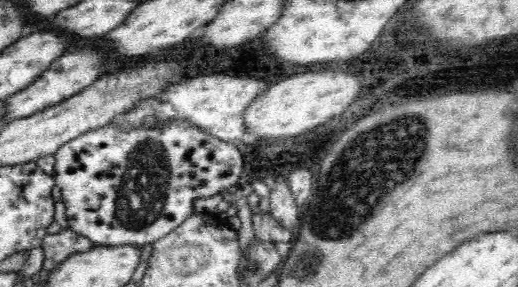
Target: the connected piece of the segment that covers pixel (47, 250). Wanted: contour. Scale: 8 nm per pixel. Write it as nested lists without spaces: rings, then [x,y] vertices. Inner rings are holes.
[[[68,227],[56,234],[46,235],[42,239],[40,246],[43,252],[43,264],[41,268],[50,271],[58,262],[62,262],[62,259],[68,258],[70,254],[74,254],[80,250],[90,250],[92,247],[90,241],[78,236],[78,234]]]

